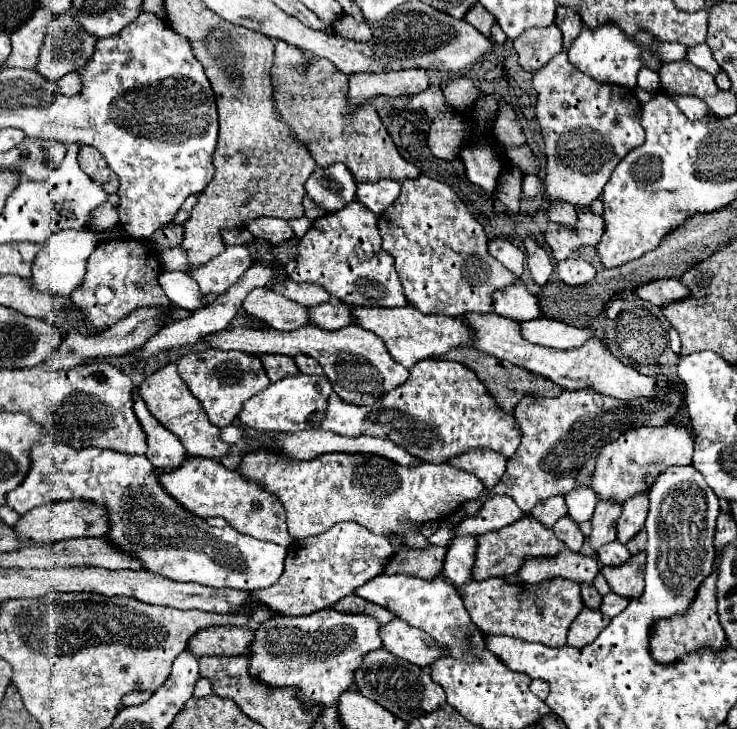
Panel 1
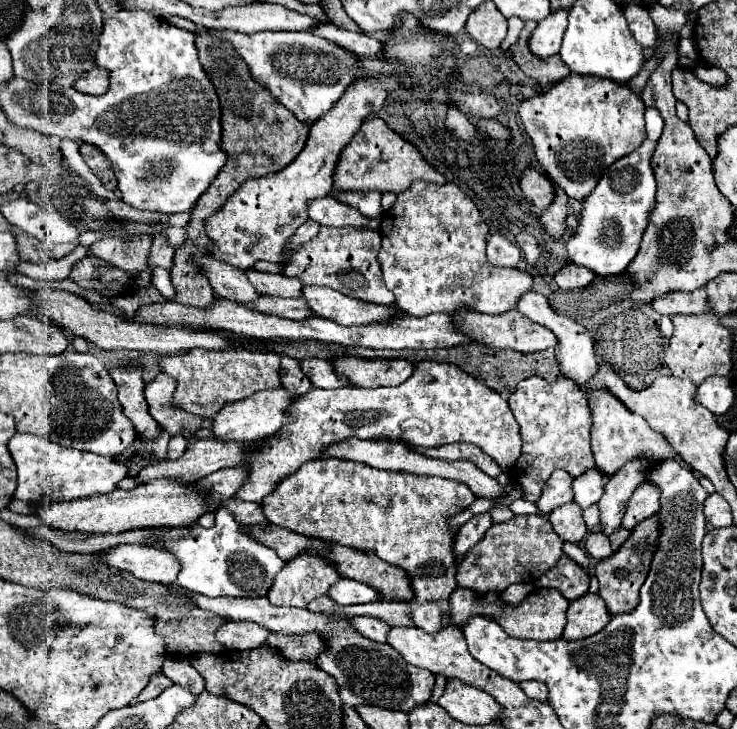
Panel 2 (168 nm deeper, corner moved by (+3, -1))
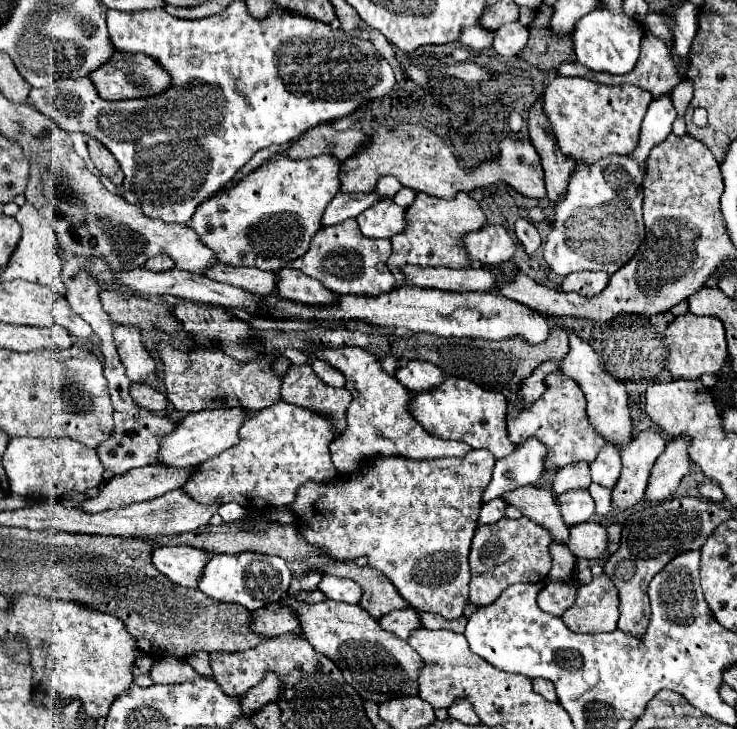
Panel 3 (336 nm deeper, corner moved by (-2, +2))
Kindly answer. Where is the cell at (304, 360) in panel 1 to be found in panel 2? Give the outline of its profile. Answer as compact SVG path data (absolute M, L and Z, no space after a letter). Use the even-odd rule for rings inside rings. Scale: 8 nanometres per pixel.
M304 358L300 362L300 368L310 378L314 388L340 388L340 378L336 376L336 372L328 360Z

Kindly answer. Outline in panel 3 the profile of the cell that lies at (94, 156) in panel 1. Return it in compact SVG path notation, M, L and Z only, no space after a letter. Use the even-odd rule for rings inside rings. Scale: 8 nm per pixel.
M89 137L87 145L89 145L89 155L91 155L91 161L95 163L95 167L97 167L105 177L109 177L111 183L115 183L115 185L119 187L119 185L123 183L123 171L121 171L117 159L109 153L109 149L105 149L105 147L103 147L97 139L93 139L93 137Z

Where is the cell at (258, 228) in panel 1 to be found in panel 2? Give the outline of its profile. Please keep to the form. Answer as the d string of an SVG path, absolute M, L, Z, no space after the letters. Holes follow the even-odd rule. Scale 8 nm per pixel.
M370 76L356 80L352 86L348 86L338 104L312 124L308 142L292 164L258 180L246 180L214 216L206 218L204 230L212 240L214 258L218 258L220 262L228 262L240 270L252 268L258 260L282 264L284 252L288 250L288 240L294 236L294 230L308 220L306 206L314 198L330 196L334 188L332 176L342 148L346 148L366 116L378 112L384 98L398 88L400 84L392 76Z

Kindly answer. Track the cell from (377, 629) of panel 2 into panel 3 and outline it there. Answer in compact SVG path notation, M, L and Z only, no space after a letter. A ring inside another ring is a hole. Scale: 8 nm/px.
M411 607L401 609L401 611L391 611L389 615L383 615L381 619L377 619L377 623L381 625L381 629L391 631L399 639L407 639L413 629L421 627L419 617L417 617L415 609L411 609Z

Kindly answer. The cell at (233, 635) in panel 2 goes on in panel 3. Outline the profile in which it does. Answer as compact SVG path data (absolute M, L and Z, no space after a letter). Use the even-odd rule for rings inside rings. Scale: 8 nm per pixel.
M271 603L269 607L251 611L251 631L255 631L261 637L277 637L297 629L299 621L281 603Z

